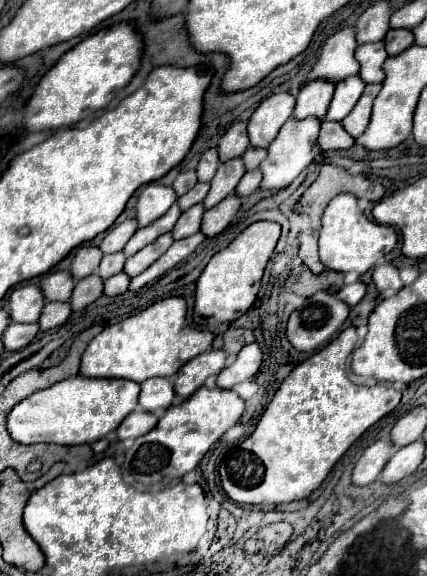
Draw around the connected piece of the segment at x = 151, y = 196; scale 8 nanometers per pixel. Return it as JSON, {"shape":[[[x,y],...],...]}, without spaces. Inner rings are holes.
{"shape":[[[150,183],[142,189],[136,205],[136,219],[138,227],[150,225],[154,219],[162,217],[170,205],[176,201],[176,193],[172,187],[160,185],[160,183]]]}

